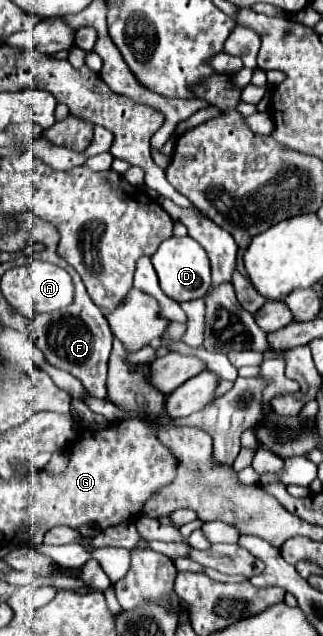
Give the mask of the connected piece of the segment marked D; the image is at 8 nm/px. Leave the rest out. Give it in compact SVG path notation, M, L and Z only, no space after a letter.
M171 237L159 245L157 253L151 259L153 259L153 267L159 275L161 289L171 299L183 303L183 301L191 301L191 299L199 299L199 297L207 295L207 291L211 287L211 263L207 259L207 253L195 239Z

